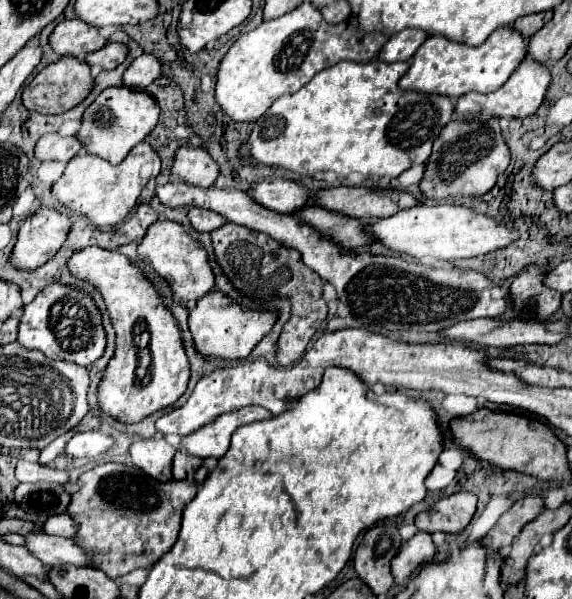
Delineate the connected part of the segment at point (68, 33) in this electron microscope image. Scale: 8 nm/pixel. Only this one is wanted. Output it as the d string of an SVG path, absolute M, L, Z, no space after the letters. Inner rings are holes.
M79 18L59 22L49 40L57 54L61 54L61 56L71 54L77 58L85 58L87 54L91 54L107 44L107 38L103 38L99 34L99 28L95 28L87 22L81 22Z

